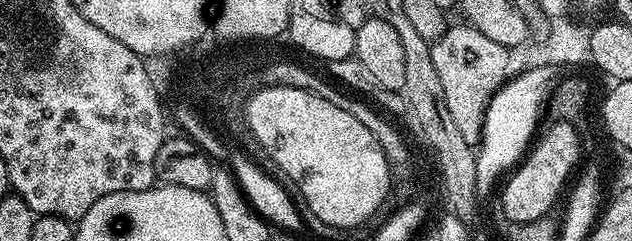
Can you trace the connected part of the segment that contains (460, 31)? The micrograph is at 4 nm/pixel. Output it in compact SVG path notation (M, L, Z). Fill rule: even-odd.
M468 23L460 24L450 24L445 34L438 41L432 42L430 53L435 63L436 74L440 78L440 86L443 87L443 96L447 110L451 113L451 120L467 143L477 147L484 135L484 119L488 104L510 76L511 53L499 43L495 43L495 39L487 39L487 35L472 29Z

